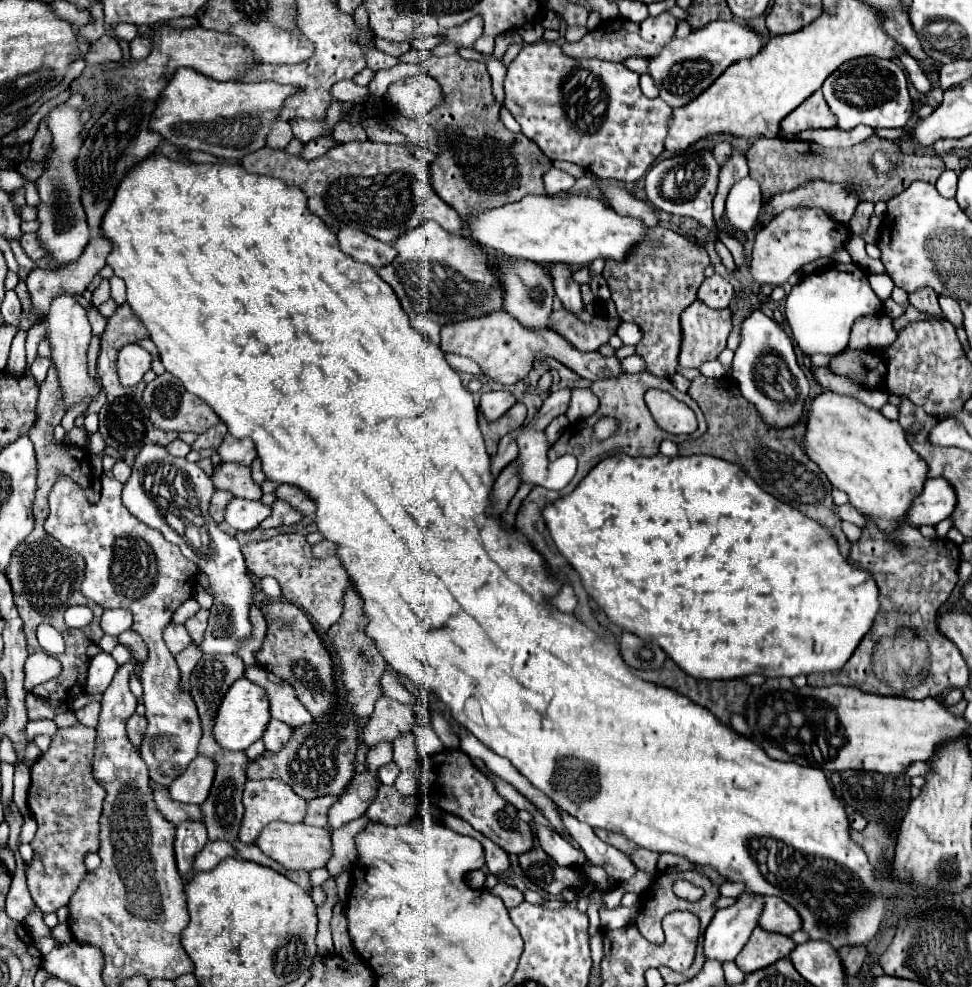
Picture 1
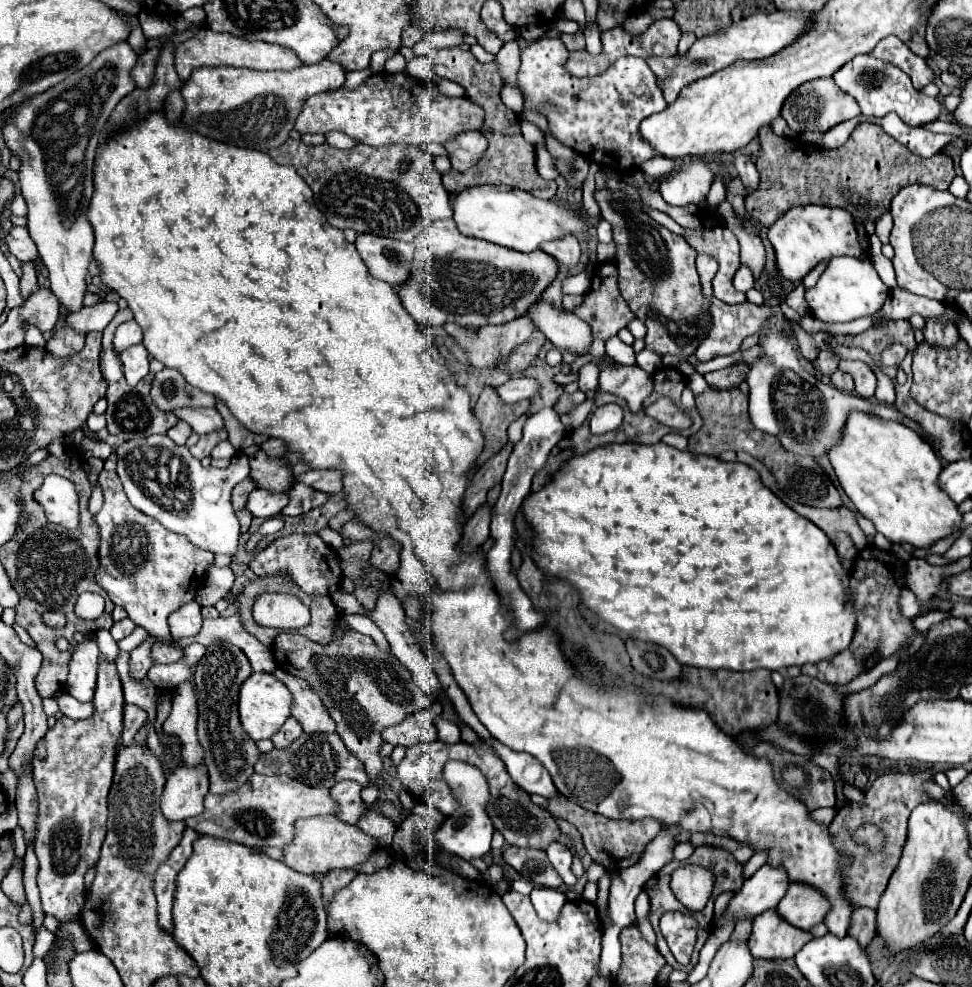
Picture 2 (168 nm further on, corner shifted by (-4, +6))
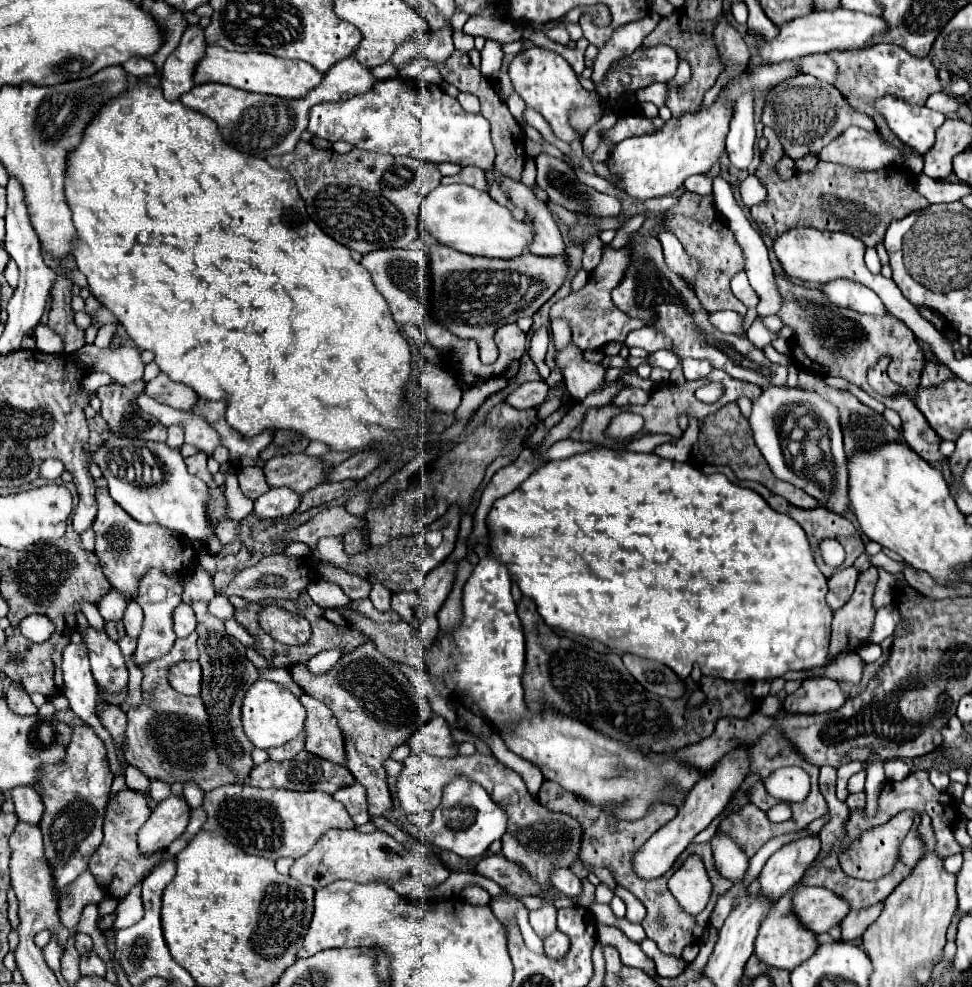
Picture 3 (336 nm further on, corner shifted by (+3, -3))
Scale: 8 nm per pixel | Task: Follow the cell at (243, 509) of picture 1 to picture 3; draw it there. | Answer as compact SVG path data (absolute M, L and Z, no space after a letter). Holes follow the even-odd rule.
M270 488L266 494L254 500L254 514L260 520L274 520L282 516L290 516L298 508L300 494L290 488Z

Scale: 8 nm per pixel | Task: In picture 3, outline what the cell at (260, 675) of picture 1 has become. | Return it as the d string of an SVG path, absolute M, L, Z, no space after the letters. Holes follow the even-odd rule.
M302 694L298 700L306 708L306 750L336 764L344 764L342 732L330 708L308 694Z

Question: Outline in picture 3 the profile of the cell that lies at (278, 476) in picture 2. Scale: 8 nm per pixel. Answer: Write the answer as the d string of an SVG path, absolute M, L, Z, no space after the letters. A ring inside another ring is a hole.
M306 454L276 456L264 464L264 476L270 488L290 488L298 494L304 494L318 486L326 476L326 466L320 458L310 458Z

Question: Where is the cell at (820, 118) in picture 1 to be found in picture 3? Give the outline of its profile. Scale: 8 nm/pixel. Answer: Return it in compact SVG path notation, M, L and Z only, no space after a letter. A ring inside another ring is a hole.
M808 74L790 78L768 92L762 124L770 126L778 134L786 150L786 156L790 156L792 160L804 154L818 154L826 144L830 144L836 136L840 136L848 126L860 126L864 130L876 128L874 120L862 112L854 112L854 108L850 108L846 98L834 86Z

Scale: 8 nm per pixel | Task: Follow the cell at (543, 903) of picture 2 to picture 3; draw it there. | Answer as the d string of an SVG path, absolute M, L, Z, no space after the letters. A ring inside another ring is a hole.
M552 932L544 938L544 952L552 958L560 958L564 956L564 952L568 950L568 938L562 936L562 932Z

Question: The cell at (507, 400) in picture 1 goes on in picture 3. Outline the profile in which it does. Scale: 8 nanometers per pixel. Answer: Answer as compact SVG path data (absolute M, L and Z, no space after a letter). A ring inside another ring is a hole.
M524 382L520 384L508 398L506 404L524 410L524 408L536 408L544 402L546 394L548 394L548 384L546 382Z

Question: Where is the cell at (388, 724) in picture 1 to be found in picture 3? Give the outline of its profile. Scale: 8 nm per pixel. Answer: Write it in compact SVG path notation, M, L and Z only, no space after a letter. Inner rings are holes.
M434 716L432 720L428 720L404 744L410 746L412 754L428 752L432 756L454 756L458 746L458 742L452 740L446 720L440 716Z

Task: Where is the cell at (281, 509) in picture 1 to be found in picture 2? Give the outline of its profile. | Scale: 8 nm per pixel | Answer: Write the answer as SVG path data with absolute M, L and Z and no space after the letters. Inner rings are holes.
M295 483L289 491L289 505L283 509L283 515L303 515L319 505L323 505L331 495L323 493L323 491L317 491L313 487L307 487L303 483Z

